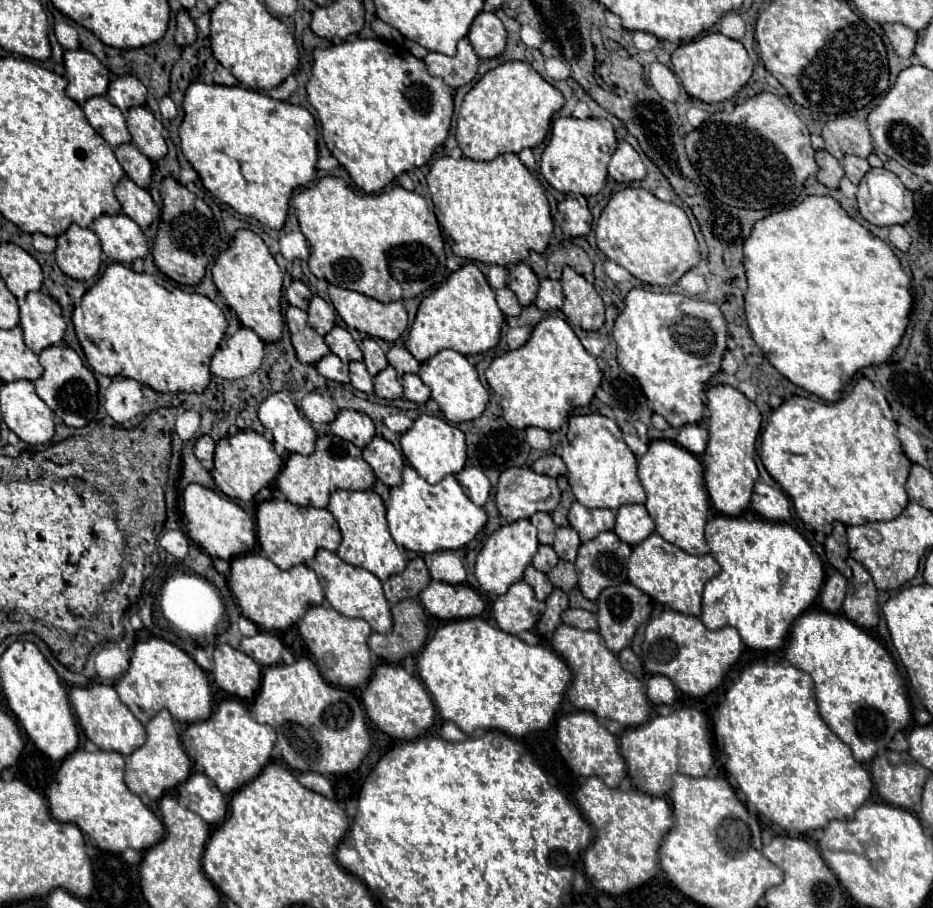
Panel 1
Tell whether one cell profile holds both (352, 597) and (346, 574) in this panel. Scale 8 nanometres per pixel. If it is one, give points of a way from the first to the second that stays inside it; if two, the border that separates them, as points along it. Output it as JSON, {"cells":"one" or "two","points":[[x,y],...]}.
{"cells":"one","points":[[350,586]]}

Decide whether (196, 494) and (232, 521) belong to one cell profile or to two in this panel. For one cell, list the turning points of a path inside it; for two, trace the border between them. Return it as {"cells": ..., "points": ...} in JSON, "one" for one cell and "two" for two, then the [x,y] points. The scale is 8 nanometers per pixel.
{"cells":"one","points":[[198,514],[227,530]]}

